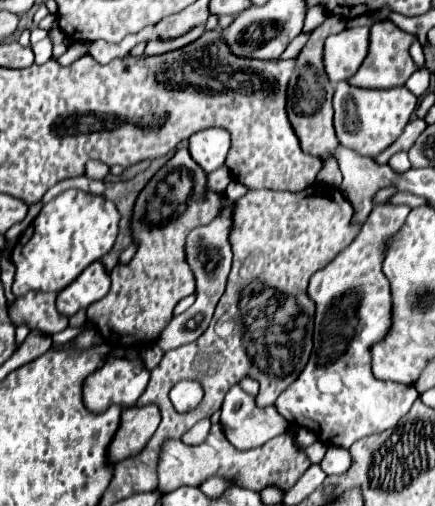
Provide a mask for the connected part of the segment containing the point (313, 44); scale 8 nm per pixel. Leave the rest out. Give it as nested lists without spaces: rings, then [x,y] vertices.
[[[327,16],[327,20],[317,30],[313,30],[307,44],[299,52],[295,72],[289,78],[289,86],[287,86],[287,116],[289,116],[289,122],[299,138],[301,150],[305,150],[307,154],[313,154],[322,160],[323,166],[317,175],[316,182],[333,188],[339,188],[342,175],[337,161],[331,156],[335,148],[339,146],[339,142],[337,142],[337,136],[333,130],[333,106],[331,106],[333,86],[323,70],[323,44],[325,44],[327,36],[331,36],[333,32],[341,32],[345,28],[347,28],[345,20]]]

